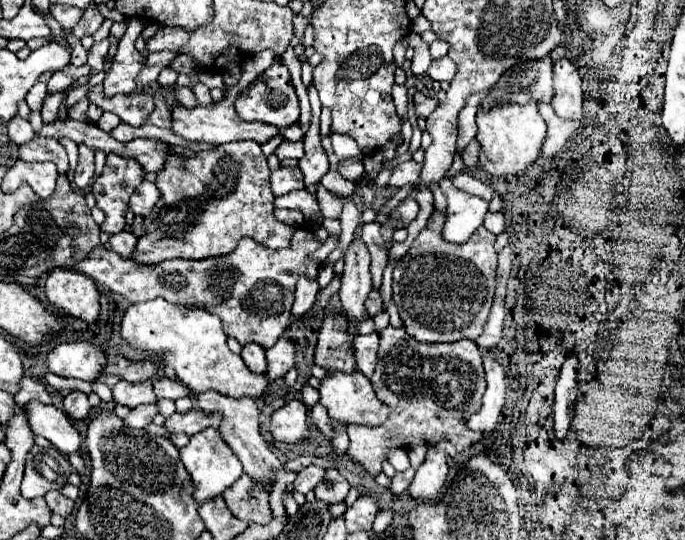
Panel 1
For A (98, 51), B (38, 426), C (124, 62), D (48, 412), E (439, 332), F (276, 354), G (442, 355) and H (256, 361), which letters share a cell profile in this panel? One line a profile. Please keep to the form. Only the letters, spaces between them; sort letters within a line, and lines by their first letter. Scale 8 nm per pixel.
A
B D
C
E
F
G
H

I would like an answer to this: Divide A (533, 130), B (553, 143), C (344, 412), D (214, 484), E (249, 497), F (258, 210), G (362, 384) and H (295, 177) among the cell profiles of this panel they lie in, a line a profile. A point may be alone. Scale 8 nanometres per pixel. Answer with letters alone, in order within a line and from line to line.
A
B
C G
D
E
F
H

